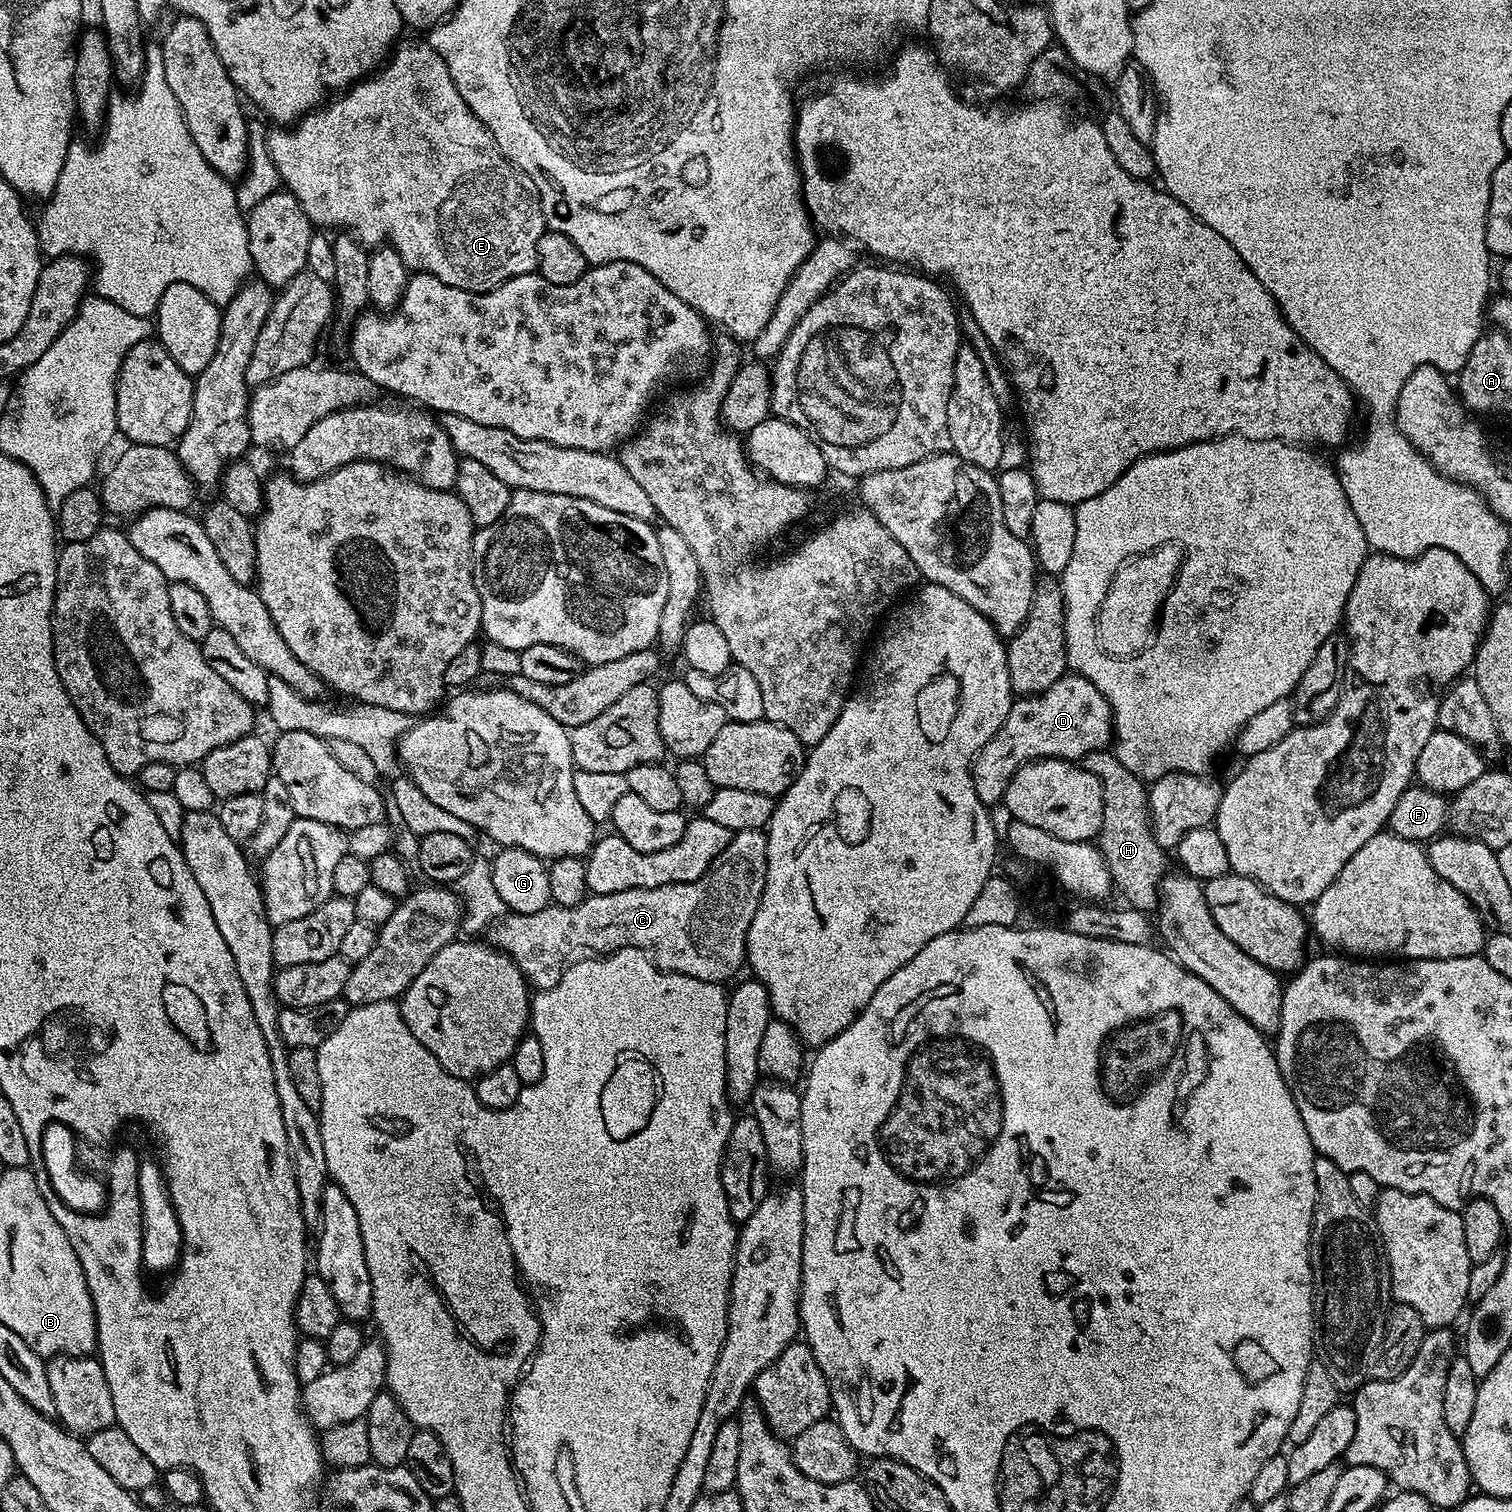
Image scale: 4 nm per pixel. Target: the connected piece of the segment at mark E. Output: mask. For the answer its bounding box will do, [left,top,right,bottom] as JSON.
[268,39,546,292]

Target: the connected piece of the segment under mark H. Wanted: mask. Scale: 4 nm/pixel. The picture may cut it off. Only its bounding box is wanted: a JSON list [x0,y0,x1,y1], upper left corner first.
[1082,751,1165,914]

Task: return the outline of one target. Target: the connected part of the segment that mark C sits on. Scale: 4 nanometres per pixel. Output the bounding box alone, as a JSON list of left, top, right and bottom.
[486,829,768,990]

